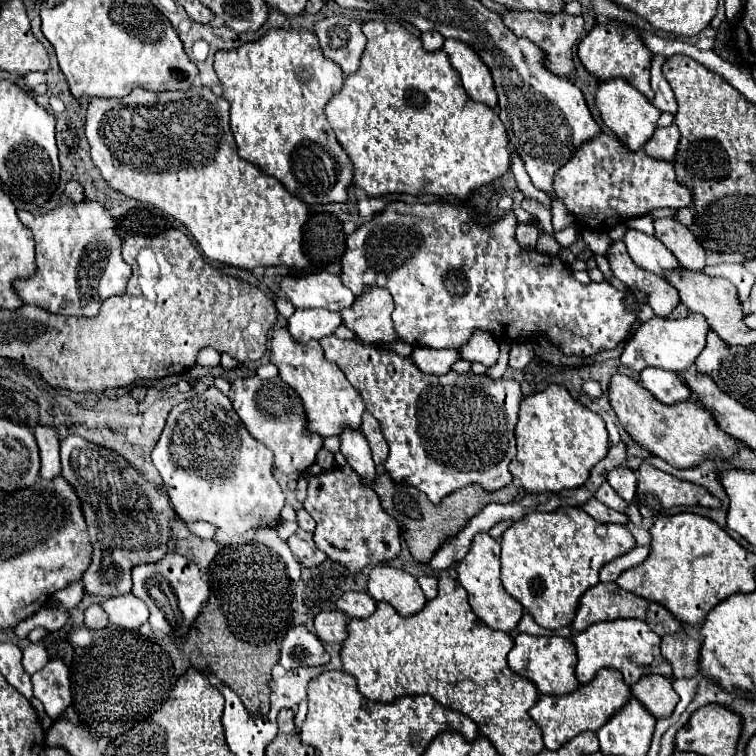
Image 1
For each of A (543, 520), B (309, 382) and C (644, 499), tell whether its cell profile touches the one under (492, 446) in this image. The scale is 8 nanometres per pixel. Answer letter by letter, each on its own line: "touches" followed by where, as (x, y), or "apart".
A: apart
B: touches (342, 372)
C: apart

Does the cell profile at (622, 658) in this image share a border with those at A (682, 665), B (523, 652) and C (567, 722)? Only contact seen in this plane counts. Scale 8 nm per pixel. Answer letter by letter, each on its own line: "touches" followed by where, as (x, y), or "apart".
A: touches (665, 658)
B: touches (576, 661)
C: touches (608, 668)

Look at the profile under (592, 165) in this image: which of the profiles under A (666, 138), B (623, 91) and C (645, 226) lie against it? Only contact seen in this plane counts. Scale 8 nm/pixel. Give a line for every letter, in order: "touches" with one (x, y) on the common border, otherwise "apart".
A: touches (655, 157)
B: touches (625, 143)
C: touches (636, 216)

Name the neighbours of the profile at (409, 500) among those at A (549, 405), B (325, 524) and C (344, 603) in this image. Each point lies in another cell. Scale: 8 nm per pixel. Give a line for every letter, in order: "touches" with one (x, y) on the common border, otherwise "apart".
A: touches (518, 485)
B: touches (385, 510)
C: apart

